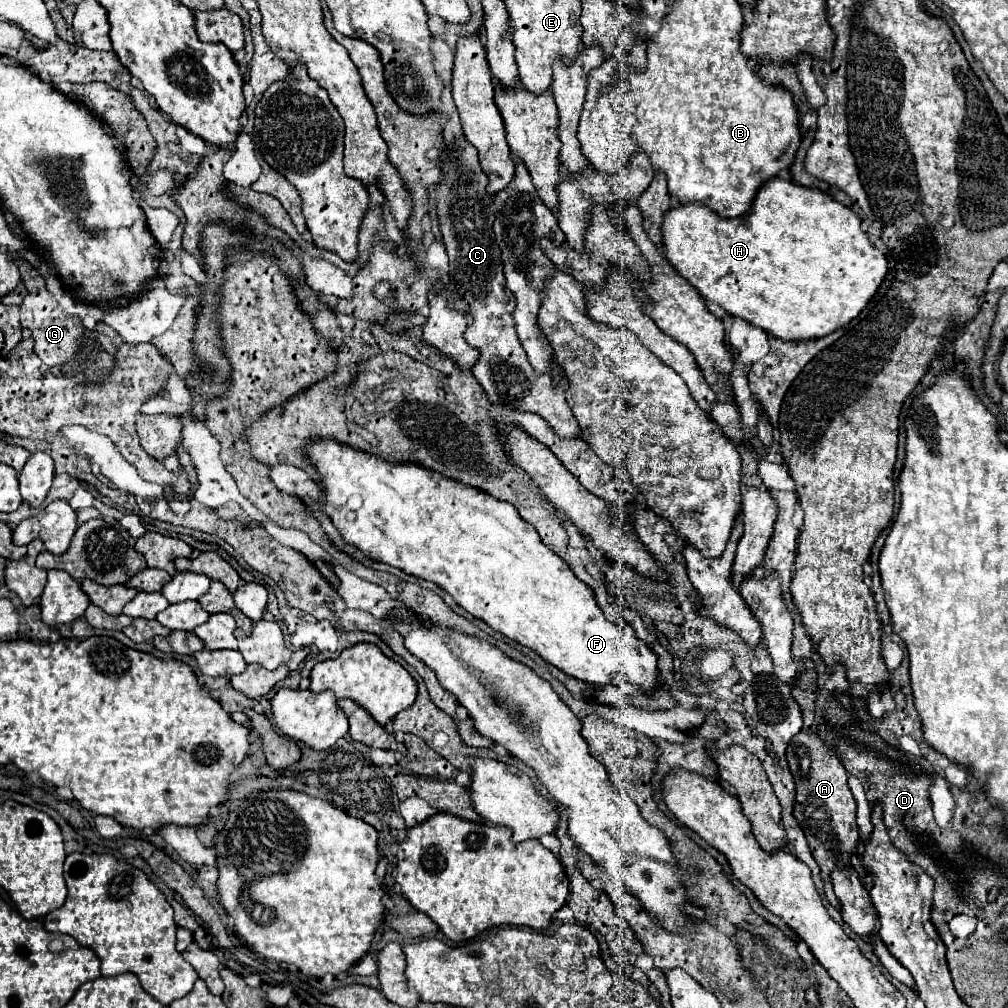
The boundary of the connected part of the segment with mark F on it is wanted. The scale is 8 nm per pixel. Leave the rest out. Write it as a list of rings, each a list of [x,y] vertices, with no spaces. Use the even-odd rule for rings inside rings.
[[[310,440],[310,444],[306,444],[306,458],[318,472],[316,482],[322,486],[324,494],[320,504],[322,512],[330,516],[342,538],[368,558],[438,584],[468,614],[534,650],[572,678],[596,686],[630,682],[648,688],[648,692],[658,684],[658,658],[654,652],[636,638],[630,624],[622,628],[604,618],[594,592],[574,576],[564,560],[544,546],[536,528],[522,520],[512,504],[494,500],[494,496],[478,492],[478,488],[446,480],[442,474],[434,478],[430,468],[418,464],[390,464],[380,456],[370,456],[370,452],[334,444],[334,440]]]

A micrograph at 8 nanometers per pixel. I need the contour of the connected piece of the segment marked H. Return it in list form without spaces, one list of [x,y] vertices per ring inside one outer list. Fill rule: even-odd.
[[[770,178],[768,182],[764,182],[760,186],[760,190],[754,196],[754,204],[750,208],[750,214],[744,214],[740,218],[722,218],[718,216],[714,210],[706,208],[706,204],[698,204],[698,202],[686,202],[686,204],[678,204],[674,208],[670,208],[670,212],[666,212],[664,222],[662,222],[662,252],[668,258],[668,262],[694,286],[698,288],[698,292],[710,300],[716,302],[718,306],[722,306],[728,314],[742,318],[774,336],[780,336],[782,340],[812,340],[812,338],[822,338],[842,326],[846,326],[852,318],[856,318],[862,308],[868,304],[868,300],[876,294],[878,286],[882,284],[886,270],[888,270],[888,262],[886,256],[868,240],[868,234],[860,228],[860,218],[844,204],[840,204],[838,200],[834,200],[830,194],[816,190],[816,188],[802,188],[800,184],[782,180],[782,178]]]

